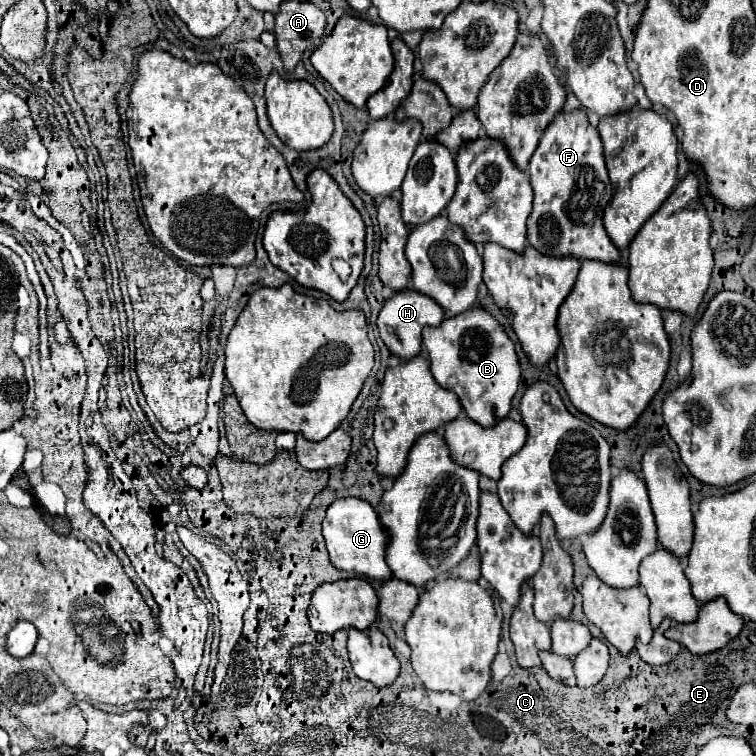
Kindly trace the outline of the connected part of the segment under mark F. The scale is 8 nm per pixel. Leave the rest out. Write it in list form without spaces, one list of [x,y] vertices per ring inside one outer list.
[[[578,109],[572,113],[560,113],[558,119],[552,121],[550,129],[542,135],[538,149],[534,151],[528,167],[530,183],[534,189],[534,207],[528,217],[528,245],[548,257],[576,257],[580,261],[604,261],[604,263],[618,263],[620,251],[614,247],[610,237],[604,231],[602,215],[606,205],[612,199],[612,185],[608,179],[604,151],[598,131],[588,123],[586,111]]]

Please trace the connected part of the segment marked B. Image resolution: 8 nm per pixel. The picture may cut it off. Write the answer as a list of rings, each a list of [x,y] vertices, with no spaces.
[[[476,307],[458,317],[444,319],[438,327],[426,327],[422,331],[422,343],[428,351],[434,379],[444,389],[456,393],[468,419],[482,427],[494,427],[496,419],[508,415],[520,383],[520,363],[514,343],[492,315]]]

